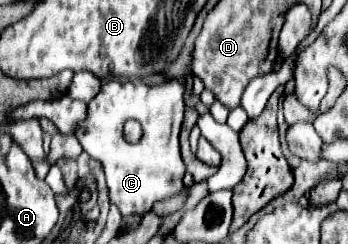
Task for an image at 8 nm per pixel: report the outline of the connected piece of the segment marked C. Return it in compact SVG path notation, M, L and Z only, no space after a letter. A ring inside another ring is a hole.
M111 79L103 83L95 99L89 101L87 119L77 125L75 137L91 159L103 163L109 199L119 207L123 217L145 213L153 203L173 197L183 189L181 179L185 175L185 165L179 155L179 131L185 111L183 93L185 87L177 79L153 87ZM127 119L135 119L143 127L143 137L135 145L123 139L123 125Z

